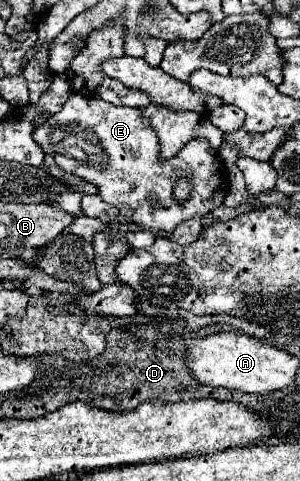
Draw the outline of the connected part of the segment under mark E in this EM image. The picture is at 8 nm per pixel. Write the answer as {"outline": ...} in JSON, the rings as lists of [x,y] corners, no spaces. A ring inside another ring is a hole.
{"outline":[[[72,93],[64,107],[34,131],[34,141],[56,159],[62,171],[96,185],[106,203],[118,207],[126,219],[132,219],[142,229],[174,231],[196,213],[208,213],[222,205],[228,191],[224,163],[212,151],[208,139],[188,141],[172,159],[160,161],[158,137],[142,111],[116,107],[98,97],[86,99]],[[180,177],[188,177],[192,183],[192,195],[184,207],[172,197]]]}

